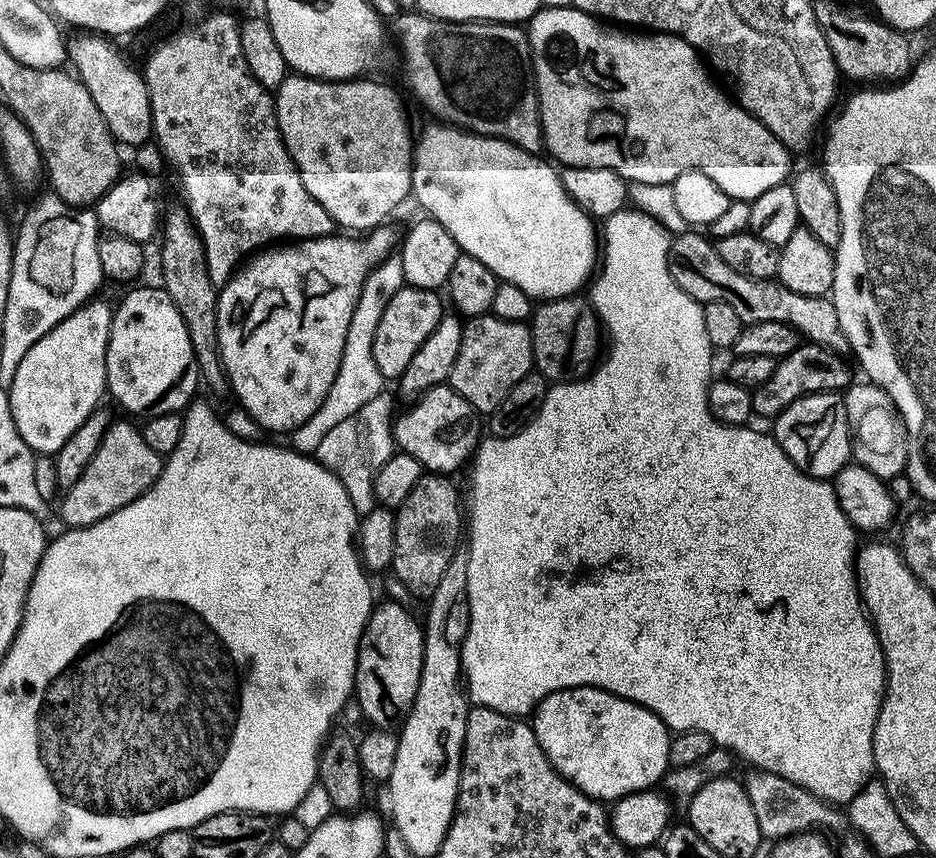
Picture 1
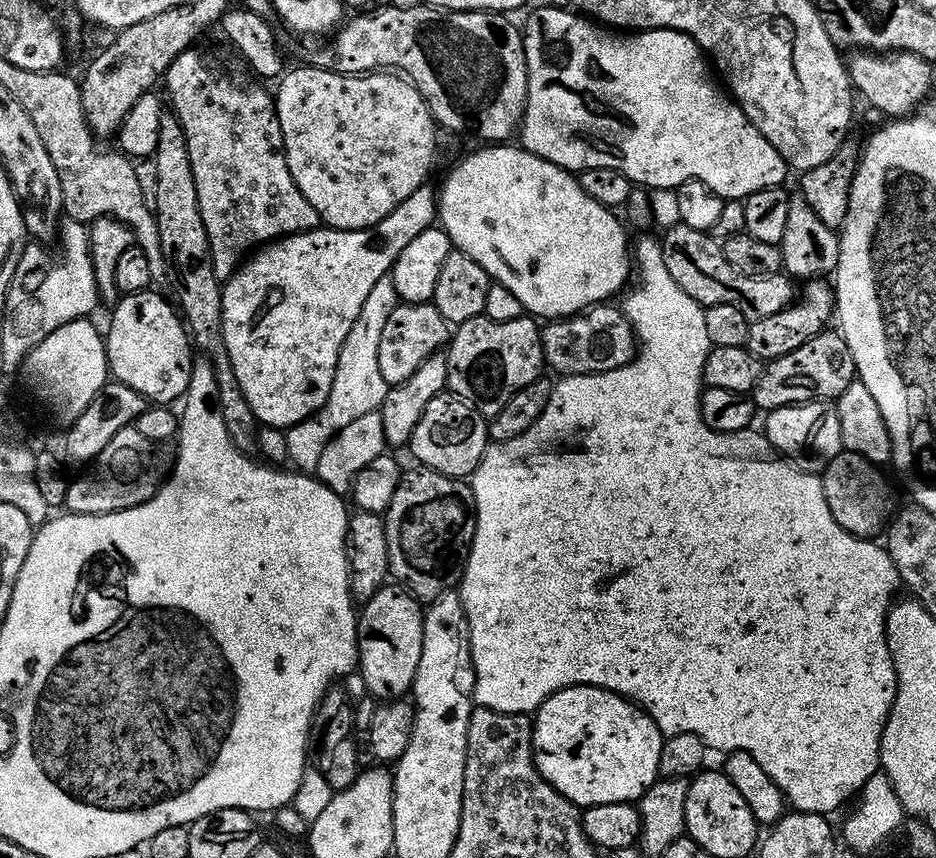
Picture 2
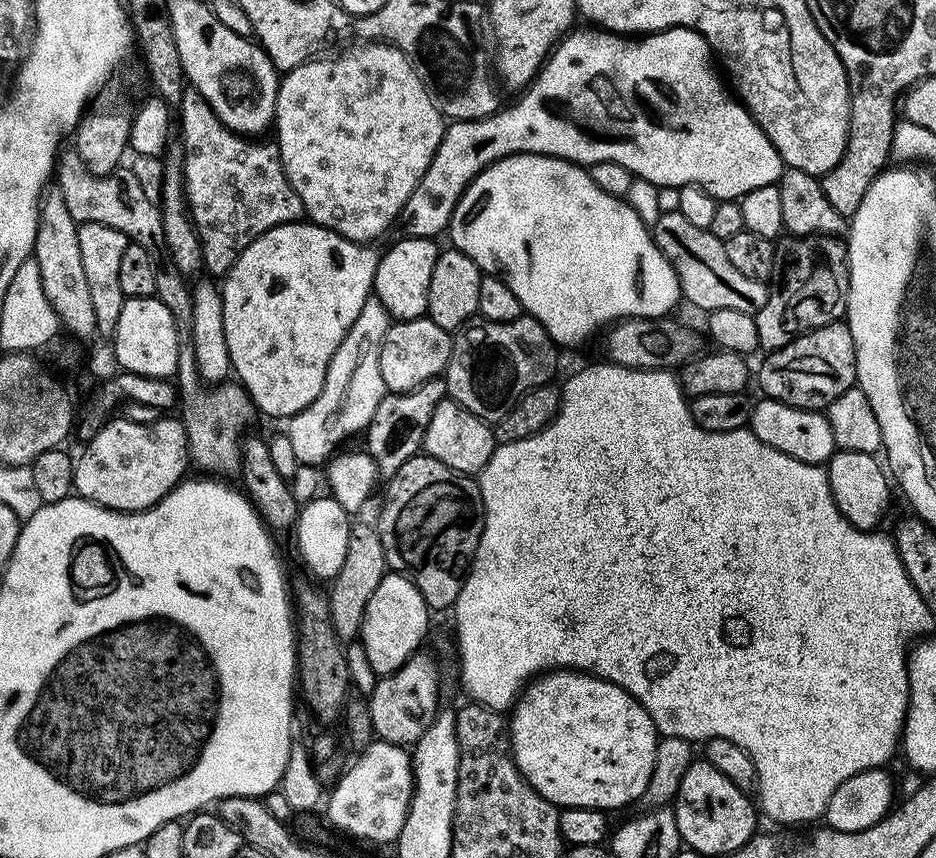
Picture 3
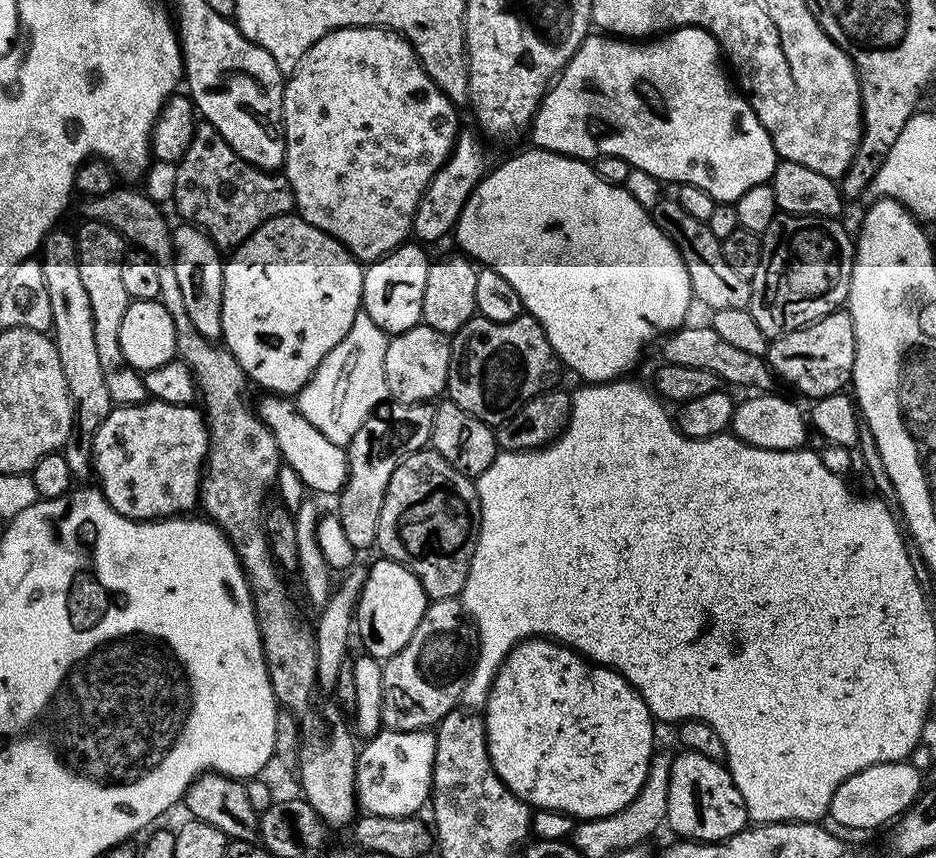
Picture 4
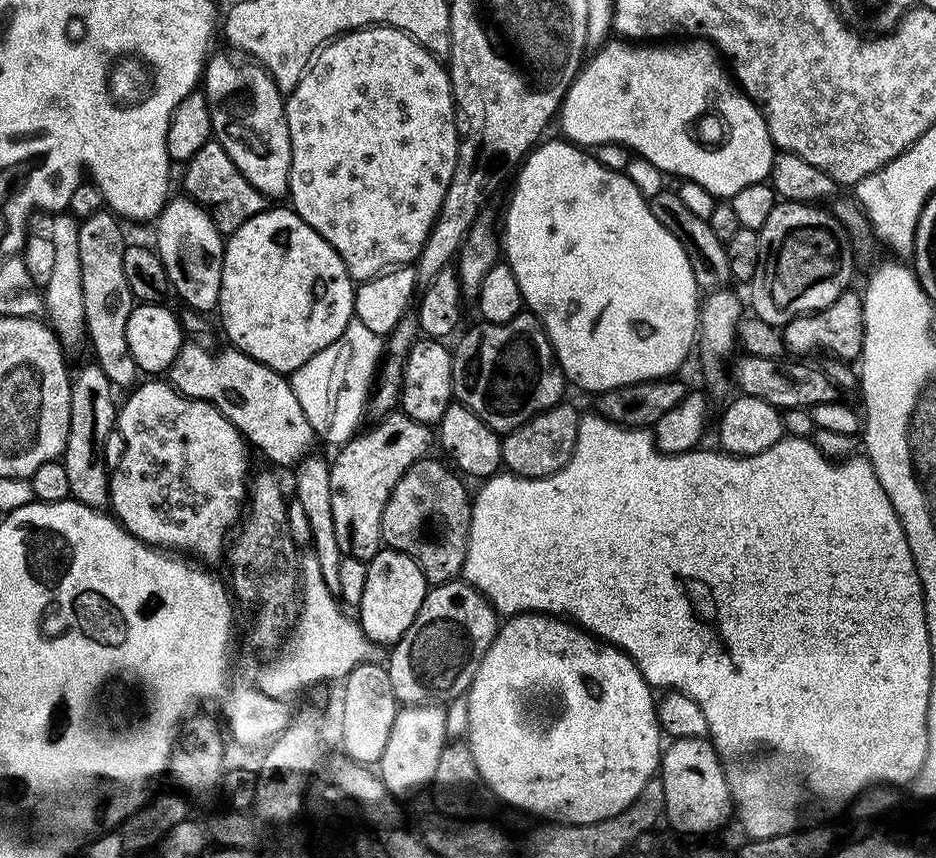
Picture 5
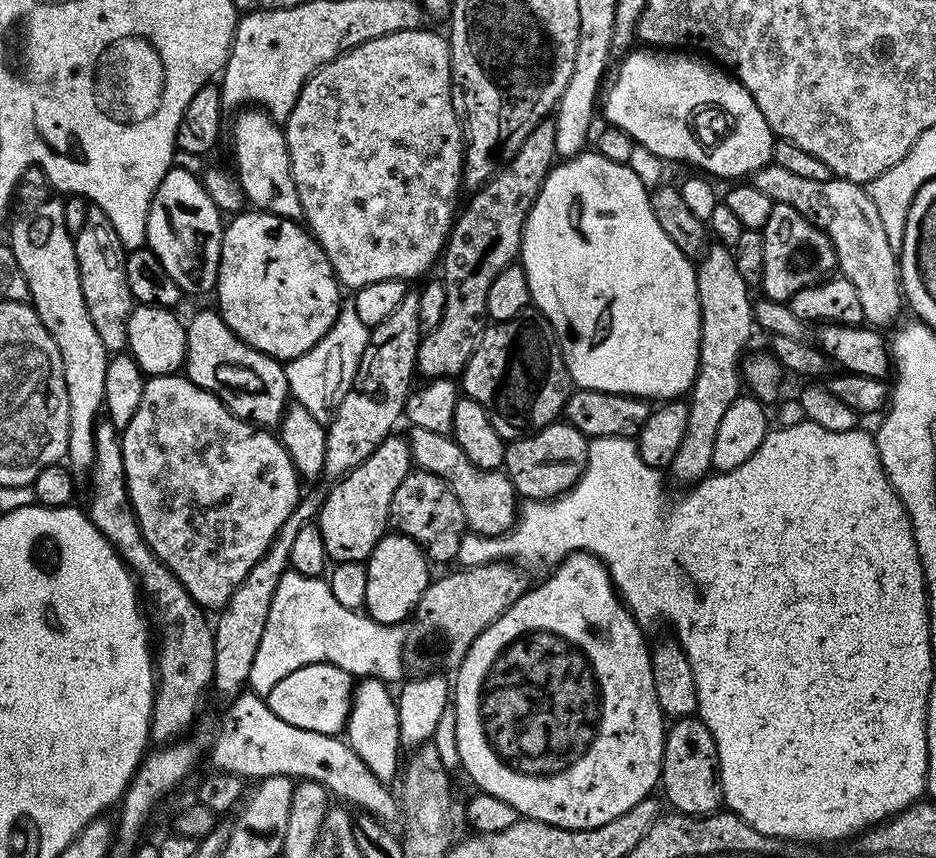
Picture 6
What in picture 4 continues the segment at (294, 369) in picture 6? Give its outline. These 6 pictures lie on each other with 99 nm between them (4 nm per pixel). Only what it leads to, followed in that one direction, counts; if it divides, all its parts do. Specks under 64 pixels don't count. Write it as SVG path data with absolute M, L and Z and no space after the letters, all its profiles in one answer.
M361 310L346 338L322 358L318 370L298 394L298 407L306 422L326 434L330 442L341 446L349 444L354 434L358 434L362 422L389 399L384 369L389 339L388 333L374 326L373 320Z

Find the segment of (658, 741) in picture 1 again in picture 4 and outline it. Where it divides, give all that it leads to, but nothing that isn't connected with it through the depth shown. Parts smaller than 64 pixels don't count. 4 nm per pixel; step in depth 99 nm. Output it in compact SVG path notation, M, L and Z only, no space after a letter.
M529 638L514 645L504 659L504 665L496 672L492 683L492 691L488 694L488 703L482 709L484 729L488 735L488 753L490 762L502 778L502 782L519 800L525 800L533 809L558 811L581 821L592 820L596 816L609 816L621 812L638 794L638 790L648 779L648 770L654 755L652 748L652 724L654 717L648 711L646 702L640 693L629 684L628 679L621 676L615 668L602 664L594 664L586 656L580 655L575 648L559 643L551 638Z

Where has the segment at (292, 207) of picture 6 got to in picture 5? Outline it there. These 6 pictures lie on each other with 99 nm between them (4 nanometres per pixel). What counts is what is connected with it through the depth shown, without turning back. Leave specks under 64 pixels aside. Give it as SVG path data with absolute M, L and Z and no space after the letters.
M218 50L209 57L205 64L202 91L208 104L212 105L212 135L220 141L222 150L230 154L230 162L234 162L234 166L242 170L242 178L246 178L246 182L250 182L265 198L287 197L292 147L290 146L288 119L284 113L285 97L263 67L255 62L240 64L238 60L240 58L232 56Z

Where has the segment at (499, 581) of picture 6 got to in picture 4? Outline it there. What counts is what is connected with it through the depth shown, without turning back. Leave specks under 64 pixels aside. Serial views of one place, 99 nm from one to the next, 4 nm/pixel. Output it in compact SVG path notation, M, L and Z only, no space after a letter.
M459 599L433 600L422 614L422 622L418 622L418 630L414 630L414 638L398 650L396 656L383 661L384 701L381 704L383 727L394 732L423 732L440 723L440 719L450 714L460 704L462 690L466 690L466 682L472 676L472 668L476 664L478 651L478 633L476 625L466 622L465 613Z

